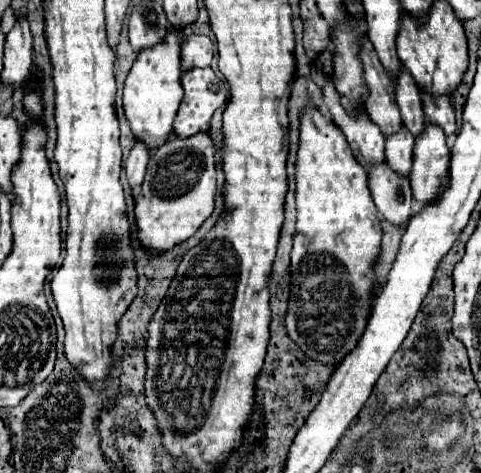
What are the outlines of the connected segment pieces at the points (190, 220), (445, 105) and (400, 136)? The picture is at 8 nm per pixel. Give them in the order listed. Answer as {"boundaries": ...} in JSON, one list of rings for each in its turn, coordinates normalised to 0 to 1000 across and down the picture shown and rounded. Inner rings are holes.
{"boundaries":[[[[416,277],[387,294],[358,285],[337,311],[320,315],[316,332],[308,311],[283,298],[258,345],[258,357],[274,400],[295,391],[283,416],[279,446],[283,446],[287,501],[295,518],[312,531],[345,531],[366,514],[399,501],[407,484],[424,471],[424,463],[432,463],[437,450],[445,446],[449,315],[432,277]],[[299,362],[304,362],[304,378],[299,378]]],[[[877,197],[877,230],[886,252],[915,264],[927,285],[940,285],[948,277],[944,226],[936,205],[890,205],[890,197]]],[[[832,264],[832,273],[815,281],[815,290],[802,290],[802,340],[819,362],[848,370],[857,349],[857,311],[861,290],[857,281],[848,281],[844,264]]]]}

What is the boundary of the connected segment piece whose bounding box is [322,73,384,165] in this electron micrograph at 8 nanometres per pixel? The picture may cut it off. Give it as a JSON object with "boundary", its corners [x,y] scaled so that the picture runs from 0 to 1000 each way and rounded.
{"boundary":[[[674,154],[674,167],[678,180],[669,184],[669,205],[678,230],[690,243],[690,256],[719,285],[736,332],[753,349],[798,340],[798,285],[790,281],[790,268],[765,252],[757,230],[723,239],[723,230],[707,222],[707,197],[699,197],[699,184],[690,180],[690,154]]]}

